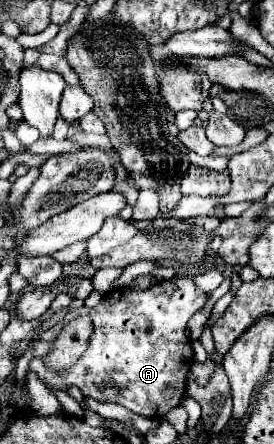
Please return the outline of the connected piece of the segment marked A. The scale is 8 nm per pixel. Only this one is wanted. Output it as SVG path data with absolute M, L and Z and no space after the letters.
M174 277L170 281L158 281L148 289L122 287L108 291L100 303L86 313L94 319L94 333L90 337L90 347L86 355L62 375L50 377L50 387L66 391L68 387L78 387L84 397L90 397L100 403L118 403L126 409L140 413L150 419L162 419L170 409L178 407L186 395L186 379L190 365L194 361L192 343L186 335L186 325L190 317L204 307L208 295L194 285L192 279Z

